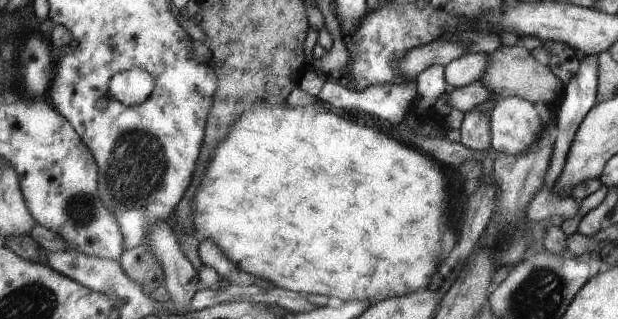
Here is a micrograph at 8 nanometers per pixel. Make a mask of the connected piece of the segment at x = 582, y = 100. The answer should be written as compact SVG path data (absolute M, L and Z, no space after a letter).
M584 54L584 59L580 60L579 70L577 74L572 76L572 80L568 82L568 85L564 85L564 89L557 99L559 101L556 132L554 132L553 140L553 153L551 155L551 161L549 163L548 177L545 179L545 186L554 186L554 182L558 182L560 178L560 172L564 168L564 162L568 158L568 152L574 136L577 134L578 128L582 123L582 120L586 117L586 114L597 104L596 96L598 94L598 54Z

